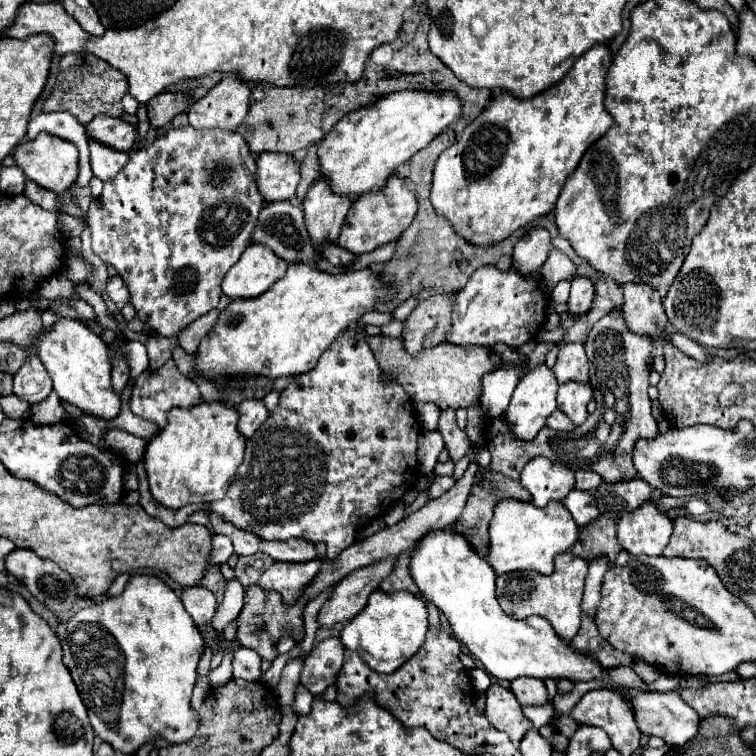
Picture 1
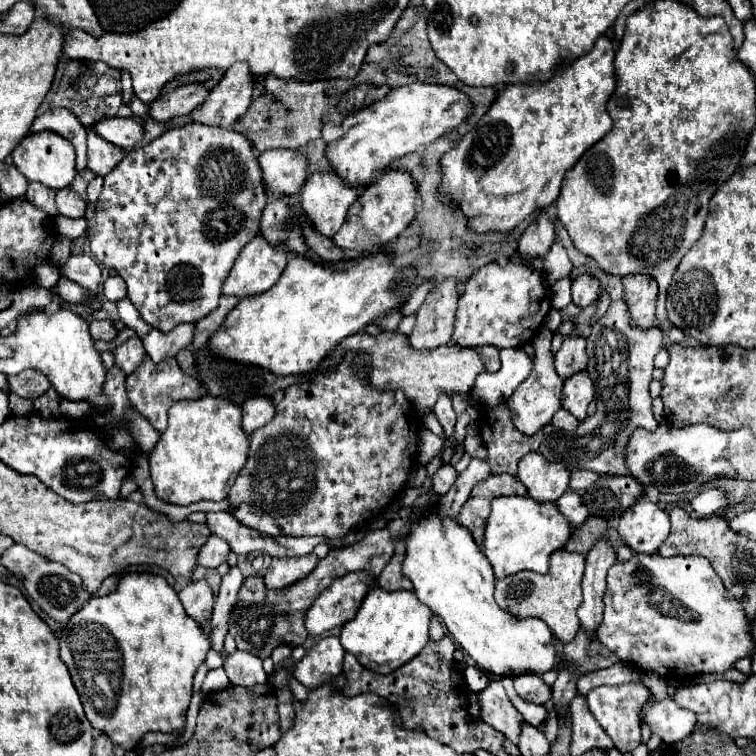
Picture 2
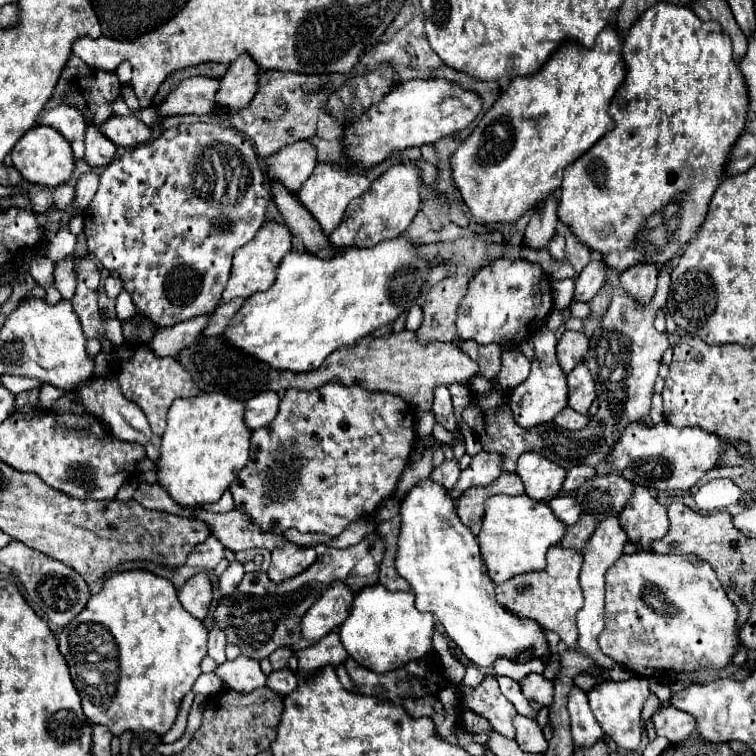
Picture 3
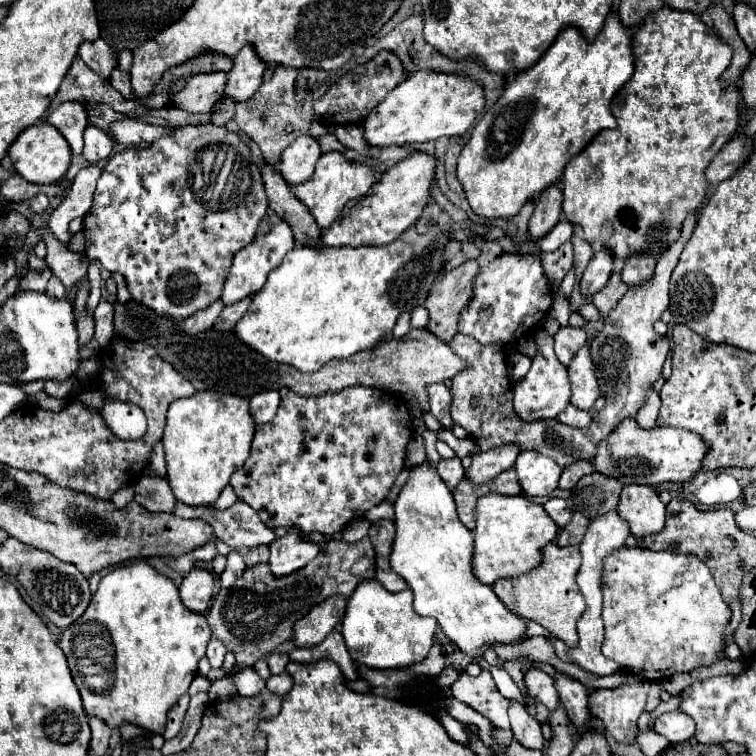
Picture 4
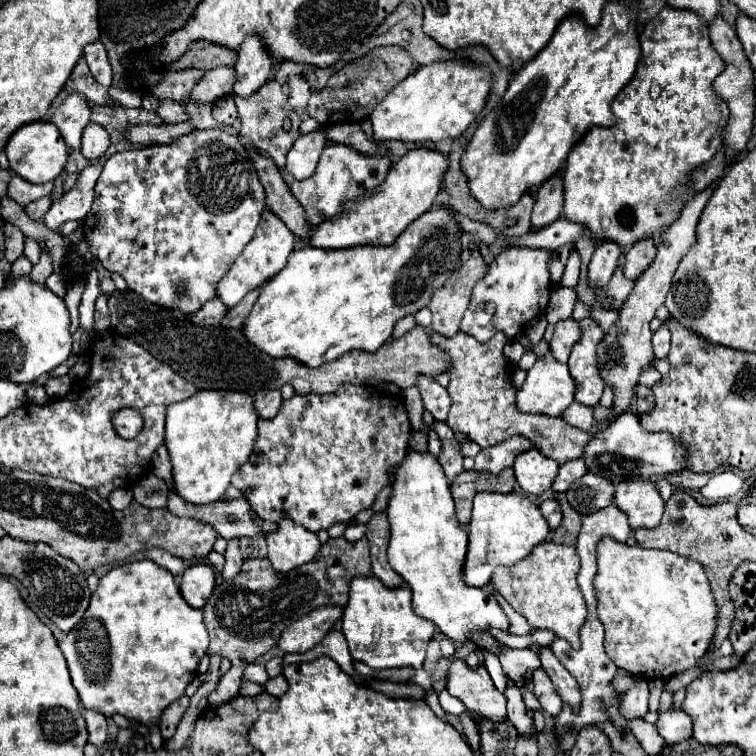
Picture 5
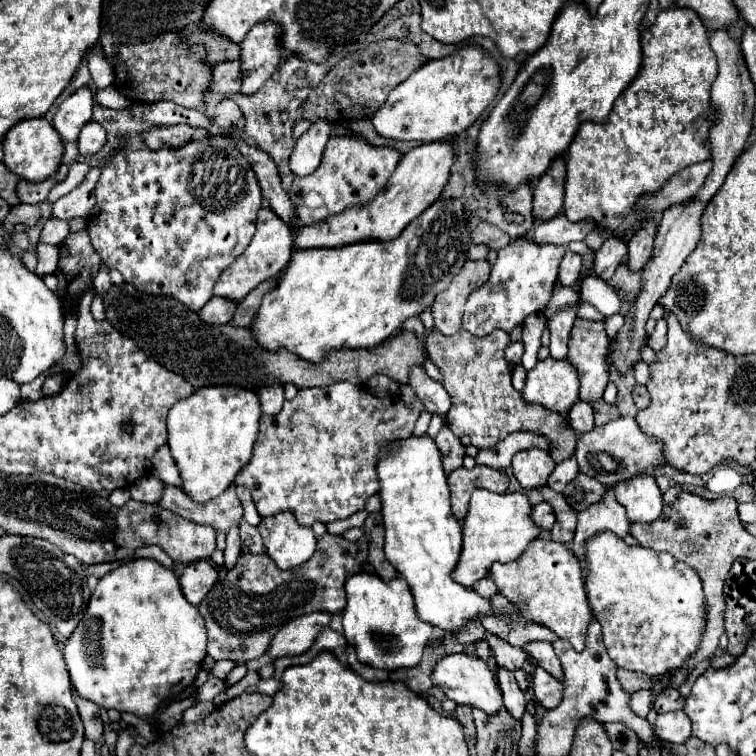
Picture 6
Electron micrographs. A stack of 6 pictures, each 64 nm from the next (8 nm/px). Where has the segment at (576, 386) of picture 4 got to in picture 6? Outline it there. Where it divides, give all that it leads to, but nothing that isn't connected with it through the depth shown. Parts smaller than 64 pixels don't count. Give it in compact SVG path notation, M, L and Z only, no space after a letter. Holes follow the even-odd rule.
M576 318L570 338L568 338L568 360L576 366L576 370L580 374L580 400L584 400L584 402L594 402L594 400L602 398L602 392L604 392L606 384L610 382L608 346L610 346L610 338L608 338L602 322L590 322L584 318Z

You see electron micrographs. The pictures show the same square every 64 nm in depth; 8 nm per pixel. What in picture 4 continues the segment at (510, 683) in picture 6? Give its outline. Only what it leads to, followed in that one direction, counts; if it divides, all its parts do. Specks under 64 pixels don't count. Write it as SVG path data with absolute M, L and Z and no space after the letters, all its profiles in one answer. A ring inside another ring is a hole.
M510 702L508 714L510 714L514 740L518 740L526 748L542 748L544 738L542 738L540 724L534 716L528 714L526 706L522 702Z

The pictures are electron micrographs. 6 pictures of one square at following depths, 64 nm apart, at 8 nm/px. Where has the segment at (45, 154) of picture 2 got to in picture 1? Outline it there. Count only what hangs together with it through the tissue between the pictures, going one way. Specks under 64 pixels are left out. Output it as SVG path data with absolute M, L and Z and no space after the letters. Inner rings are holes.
M38 134L34 140L18 144L14 150L14 160L24 170L26 178L30 178L32 182L36 182L42 188L48 188L56 194L68 190L74 184L74 180L78 178L78 150L76 150L76 146L68 140L56 138L52 134Z

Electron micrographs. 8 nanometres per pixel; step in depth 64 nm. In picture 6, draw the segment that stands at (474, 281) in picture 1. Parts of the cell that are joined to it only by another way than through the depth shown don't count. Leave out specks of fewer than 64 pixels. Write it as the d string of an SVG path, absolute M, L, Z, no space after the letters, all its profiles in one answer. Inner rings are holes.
M516 238L508 246L498 250L498 260L492 266L490 280L470 294L466 302L466 312L462 328L474 336L486 336L494 328L510 332L514 326L522 324L526 316L540 314L554 290L558 280L558 266L566 254L566 246L556 244L536 244L530 238Z

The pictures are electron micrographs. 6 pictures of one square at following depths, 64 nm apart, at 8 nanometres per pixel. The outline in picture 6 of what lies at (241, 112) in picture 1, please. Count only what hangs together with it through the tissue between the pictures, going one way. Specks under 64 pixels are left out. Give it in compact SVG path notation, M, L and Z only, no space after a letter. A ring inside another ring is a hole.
M258 22L240 44L242 54L242 94L252 94L272 78L282 62L284 48L280 46L280 28L276 22Z

